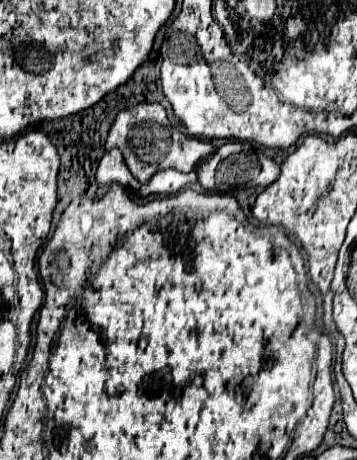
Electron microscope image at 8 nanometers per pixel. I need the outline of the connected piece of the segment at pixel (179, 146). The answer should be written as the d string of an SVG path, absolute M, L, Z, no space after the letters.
M139 103L135 109L119 111L109 129L105 147L121 149L131 175L139 183L147 183L153 173L157 173L159 169L165 169L165 167L173 167L183 173L189 173L199 165L199 161L203 161L207 155L217 151L215 145L201 141L197 137L189 137L189 135L181 133L179 129L175 129L161 103Z

